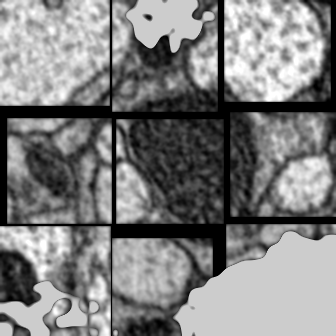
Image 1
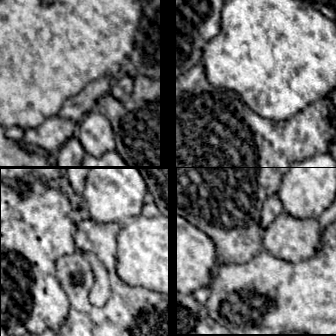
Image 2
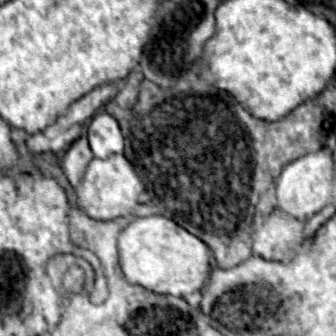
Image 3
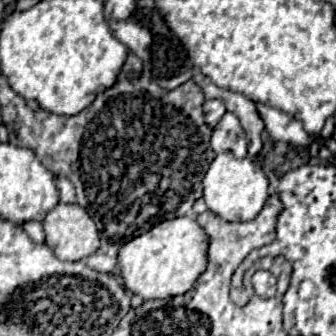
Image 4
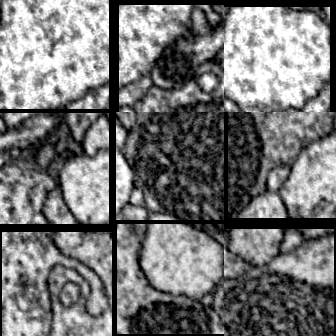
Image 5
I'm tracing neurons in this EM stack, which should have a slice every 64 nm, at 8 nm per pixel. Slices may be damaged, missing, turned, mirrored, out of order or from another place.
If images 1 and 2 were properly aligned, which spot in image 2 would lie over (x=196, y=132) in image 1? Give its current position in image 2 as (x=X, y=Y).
(x=200, y=123)

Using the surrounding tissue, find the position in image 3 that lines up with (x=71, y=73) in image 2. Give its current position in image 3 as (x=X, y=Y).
(x=79, y=75)

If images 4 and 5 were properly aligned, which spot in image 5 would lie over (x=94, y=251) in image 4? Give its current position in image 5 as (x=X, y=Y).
(x=239, y=255)

